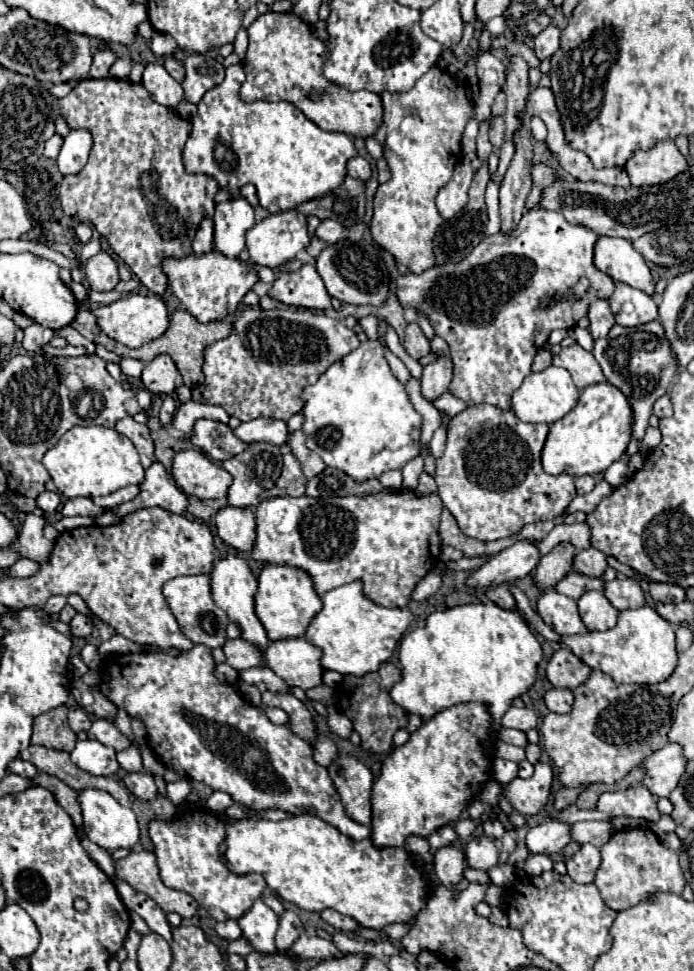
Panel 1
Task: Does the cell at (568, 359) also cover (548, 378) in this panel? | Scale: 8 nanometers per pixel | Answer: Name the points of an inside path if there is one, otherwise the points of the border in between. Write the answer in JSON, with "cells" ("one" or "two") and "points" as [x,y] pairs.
{"cells":"two","points":[[552,364],[567,369],[573,378],[573,383],[580,390]]}

